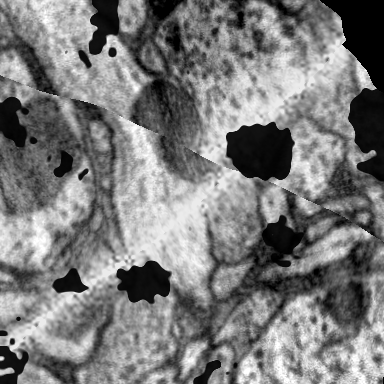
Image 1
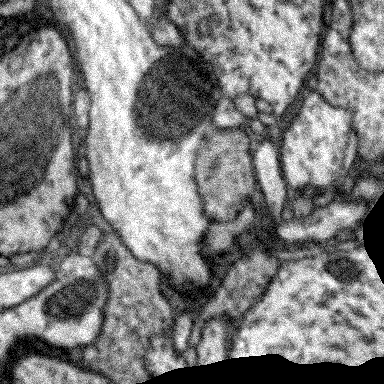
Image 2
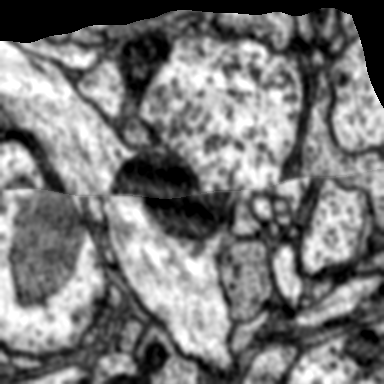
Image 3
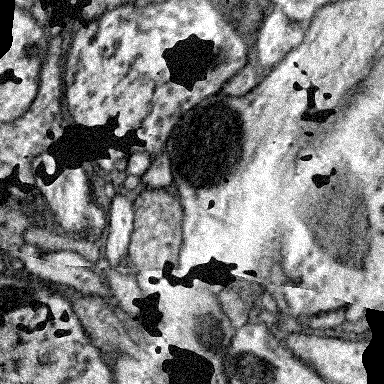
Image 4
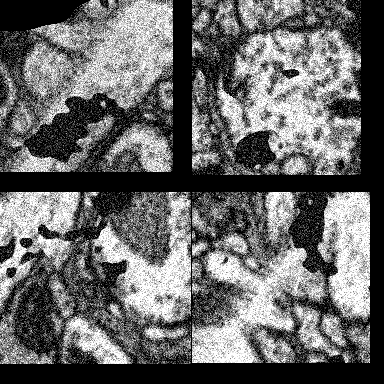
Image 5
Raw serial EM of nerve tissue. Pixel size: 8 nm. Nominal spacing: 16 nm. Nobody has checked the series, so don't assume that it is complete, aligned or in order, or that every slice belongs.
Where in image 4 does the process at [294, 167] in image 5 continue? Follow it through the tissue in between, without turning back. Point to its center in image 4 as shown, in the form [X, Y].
[137, 163]

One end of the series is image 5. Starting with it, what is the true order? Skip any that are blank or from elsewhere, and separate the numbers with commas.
5, 4, 1, 3, 2

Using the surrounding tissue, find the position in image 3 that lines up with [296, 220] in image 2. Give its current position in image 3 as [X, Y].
[315, 305]

